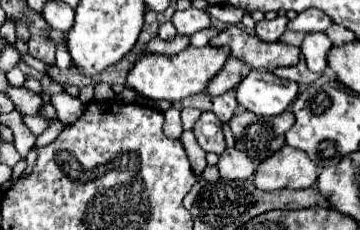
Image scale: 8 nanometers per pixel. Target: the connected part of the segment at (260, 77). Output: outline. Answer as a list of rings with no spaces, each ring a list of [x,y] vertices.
[[[252,70],[238,86],[236,100],[246,110],[258,116],[276,116],[282,114],[298,94],[298,84],[282,80],[272,72]]]

